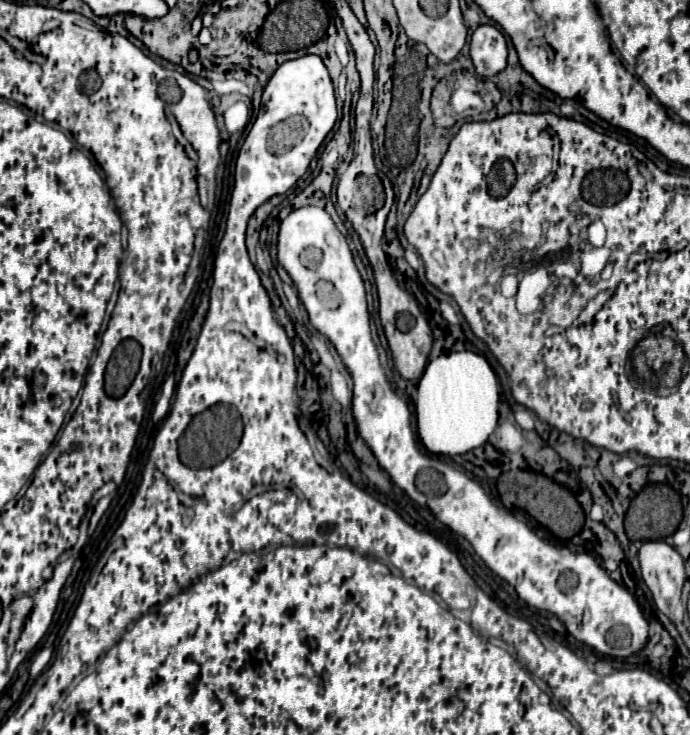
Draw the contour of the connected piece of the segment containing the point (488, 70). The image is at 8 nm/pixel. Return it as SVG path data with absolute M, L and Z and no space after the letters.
M480 26L470 40L470 56L478 76L490 78L504 70L508 58L506 38L492 26Z

